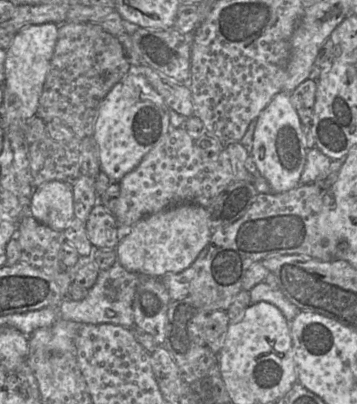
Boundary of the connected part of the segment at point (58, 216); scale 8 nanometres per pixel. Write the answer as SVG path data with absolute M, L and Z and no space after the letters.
M49 181L33 191L29 212L54 230L63 231L74 218L72 187L63 181Z

